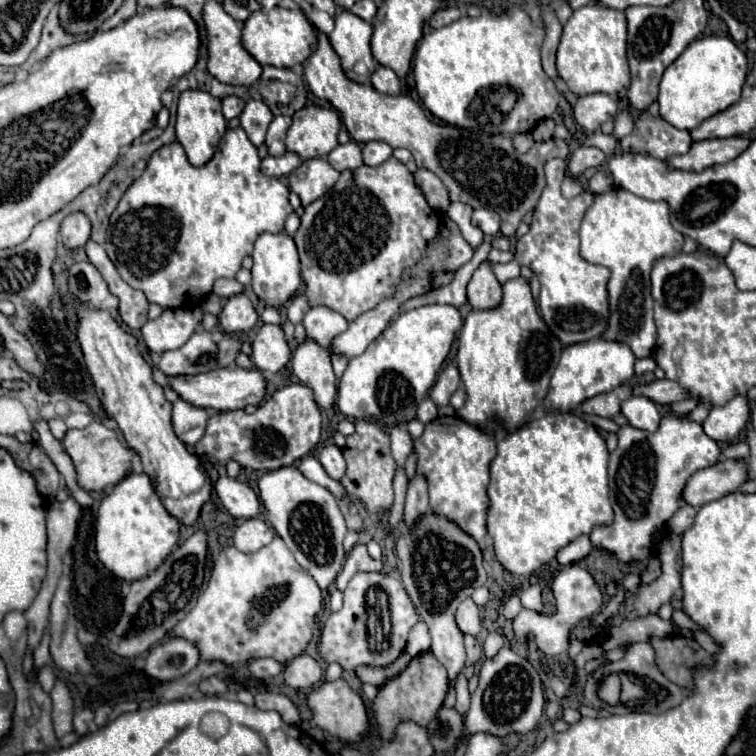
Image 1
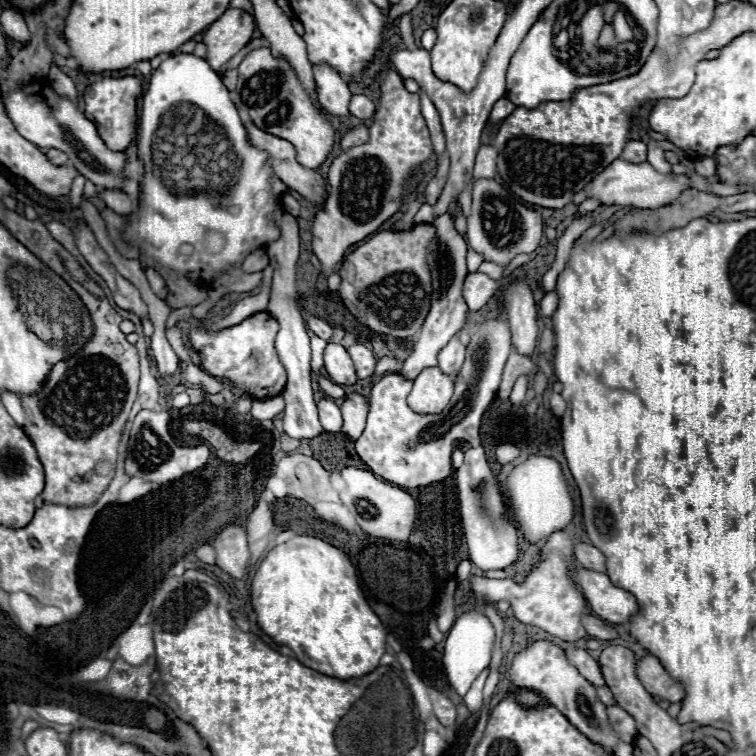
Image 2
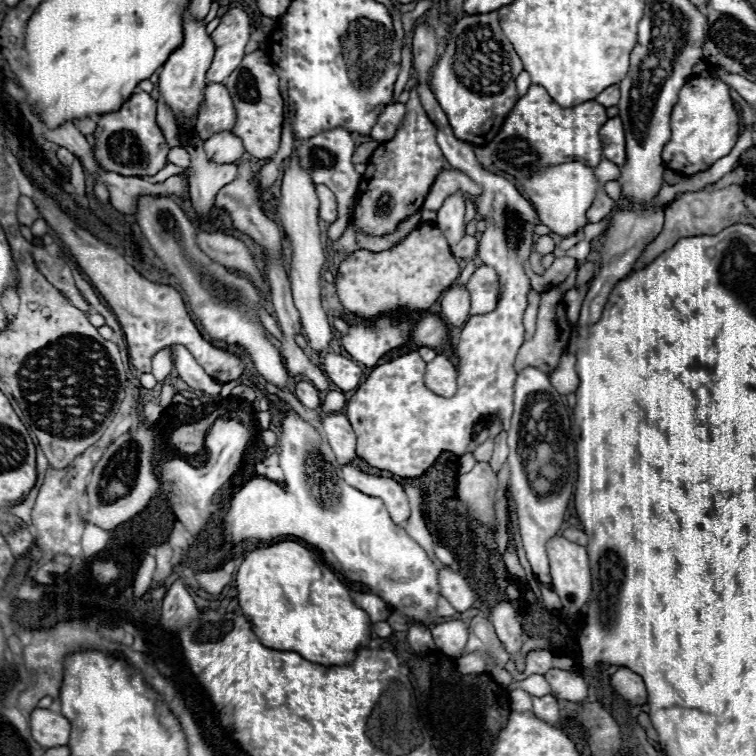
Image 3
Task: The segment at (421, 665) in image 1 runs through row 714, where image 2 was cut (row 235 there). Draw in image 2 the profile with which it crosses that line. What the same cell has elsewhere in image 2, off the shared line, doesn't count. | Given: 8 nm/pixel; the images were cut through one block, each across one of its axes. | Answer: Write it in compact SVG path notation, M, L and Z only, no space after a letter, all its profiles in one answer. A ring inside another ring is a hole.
M418 224L408 232L378 232L370 236L368 242L358 246L352 254L346 256L340 268L340 296L344 306L370 330L388 334L394 338L412 338L424 324L424 318L430 310L432 296L432 278L430 268L426 264L426 246L436 236L436 228L432 224Z

